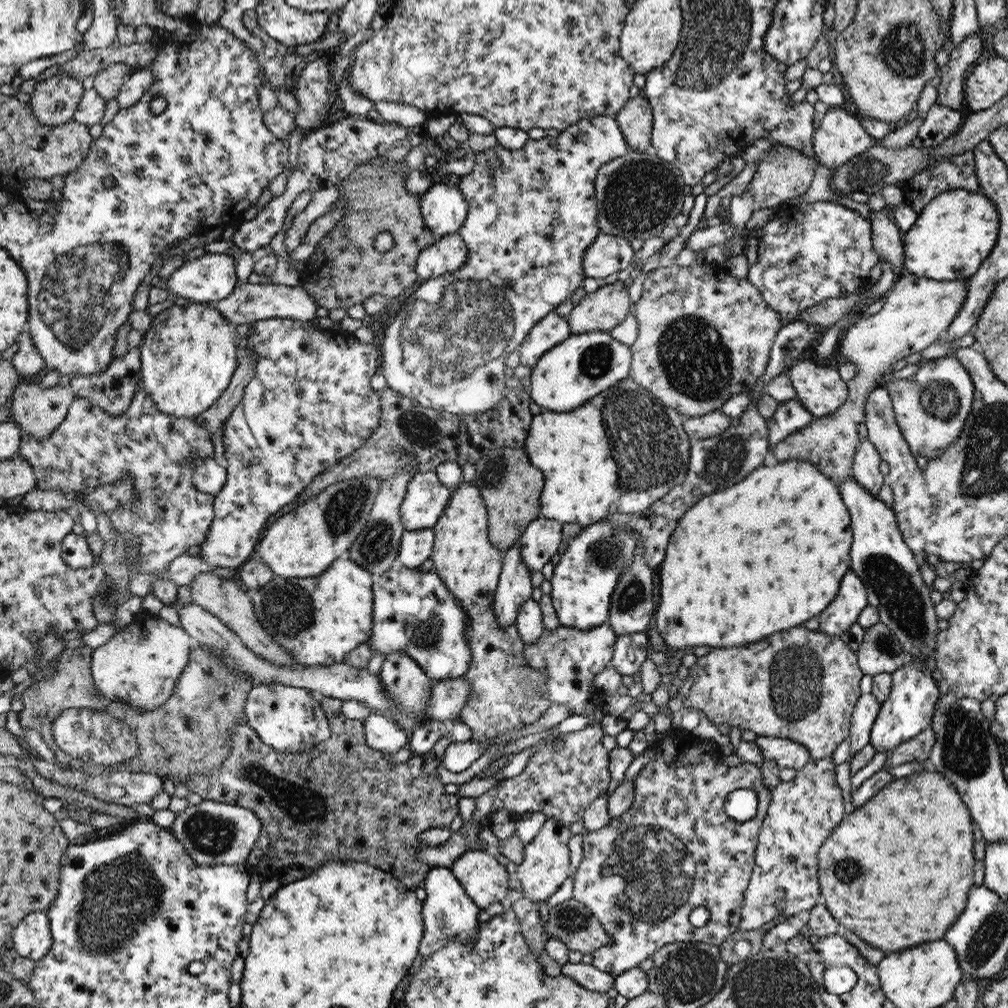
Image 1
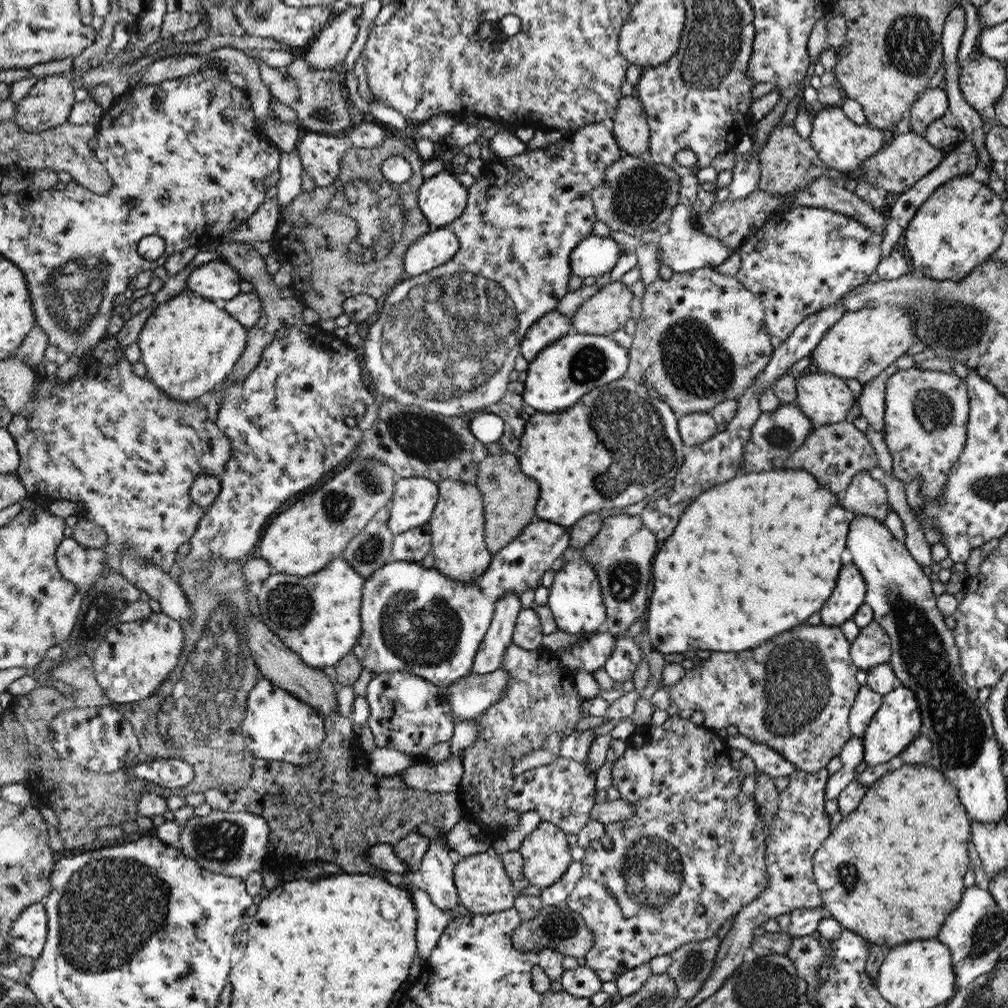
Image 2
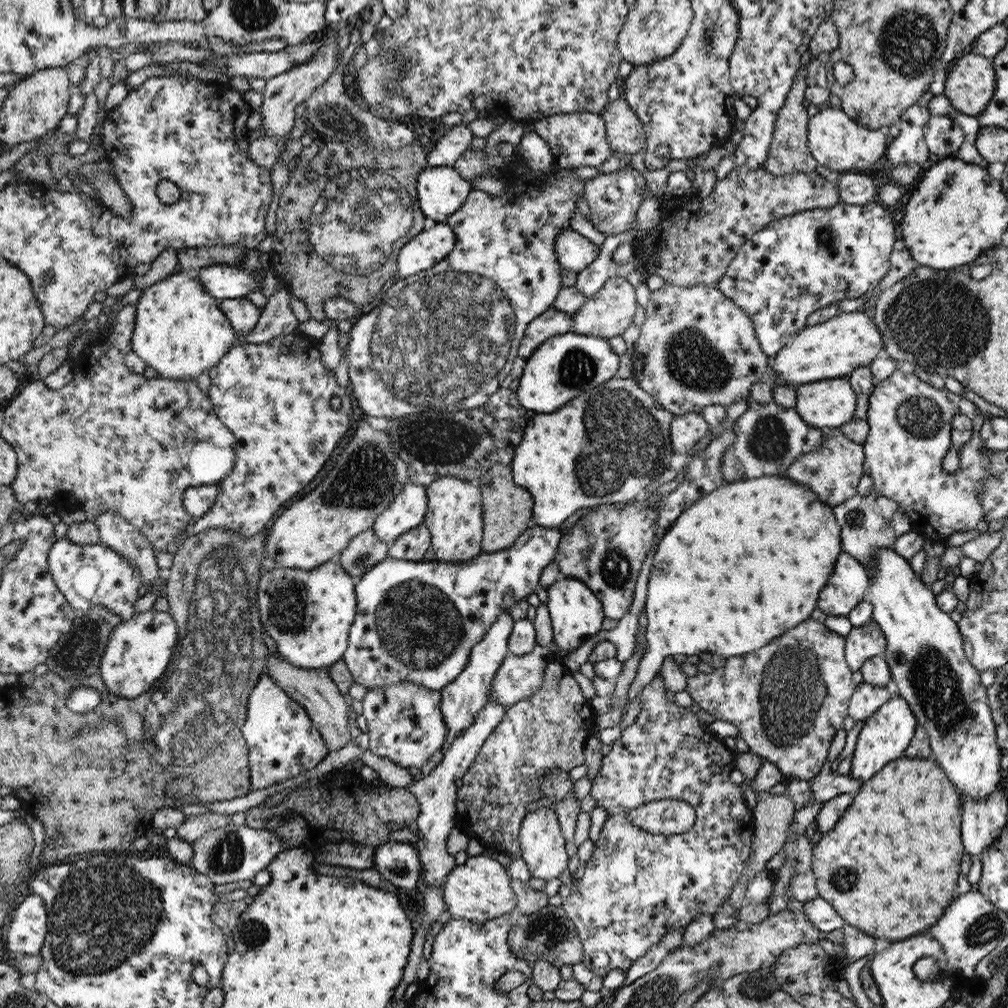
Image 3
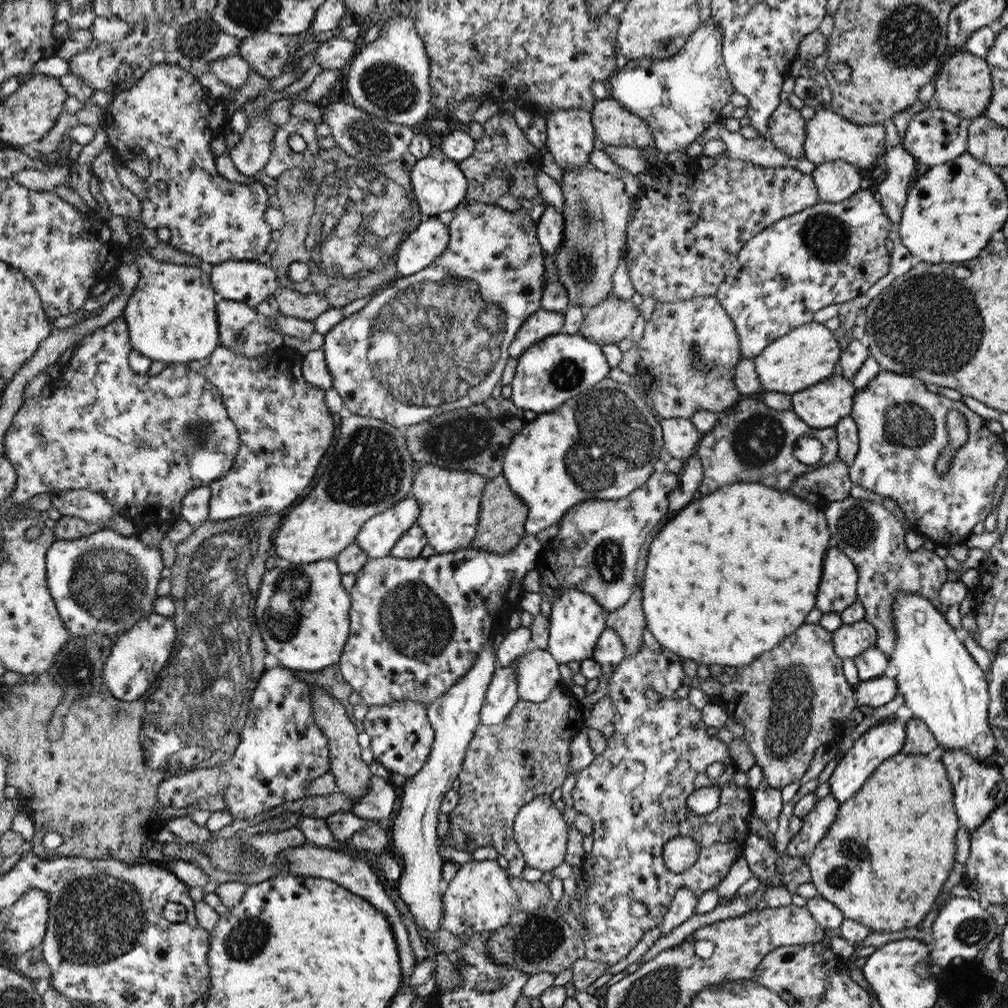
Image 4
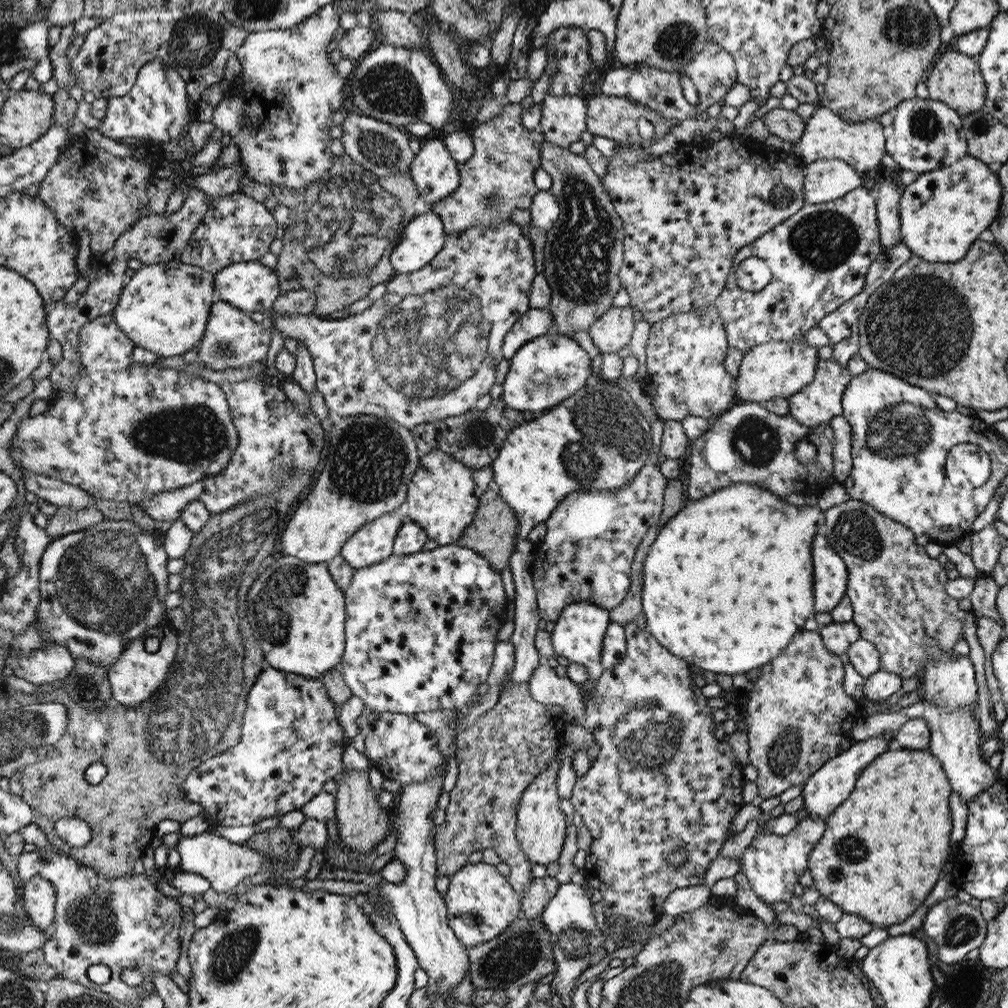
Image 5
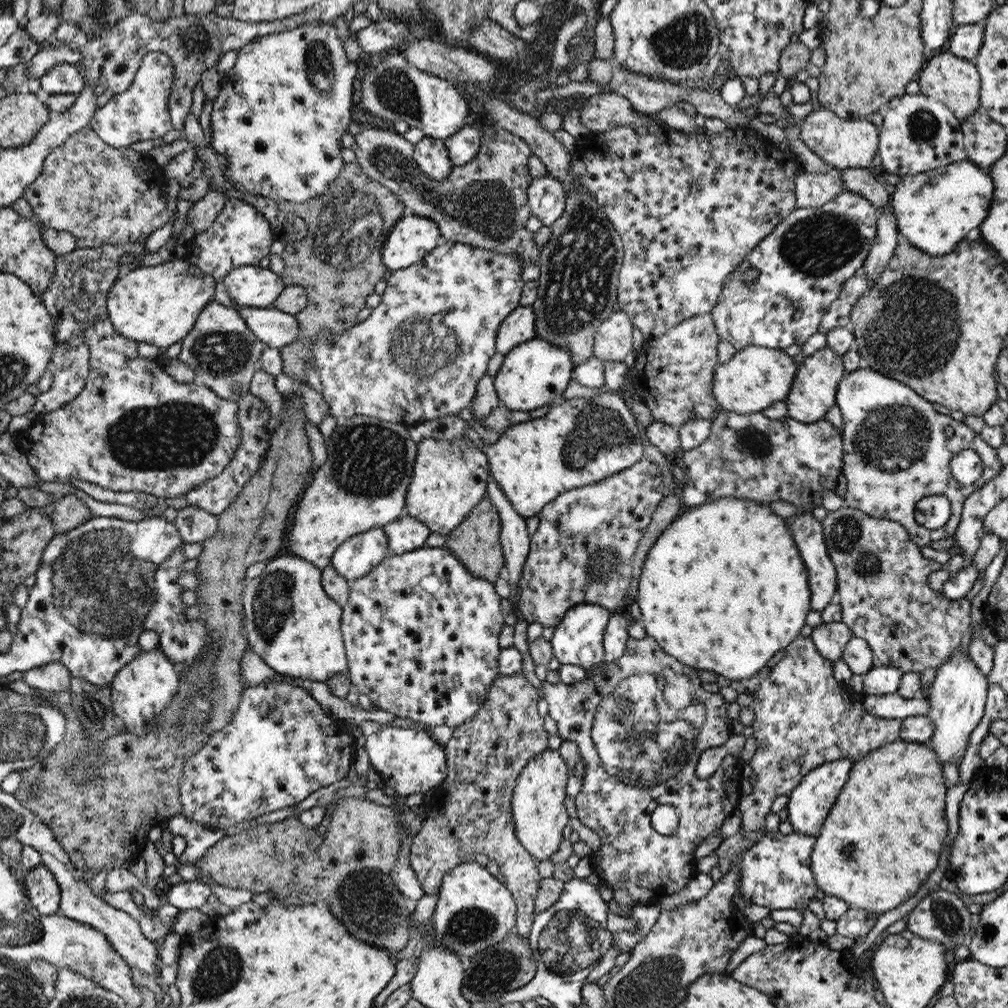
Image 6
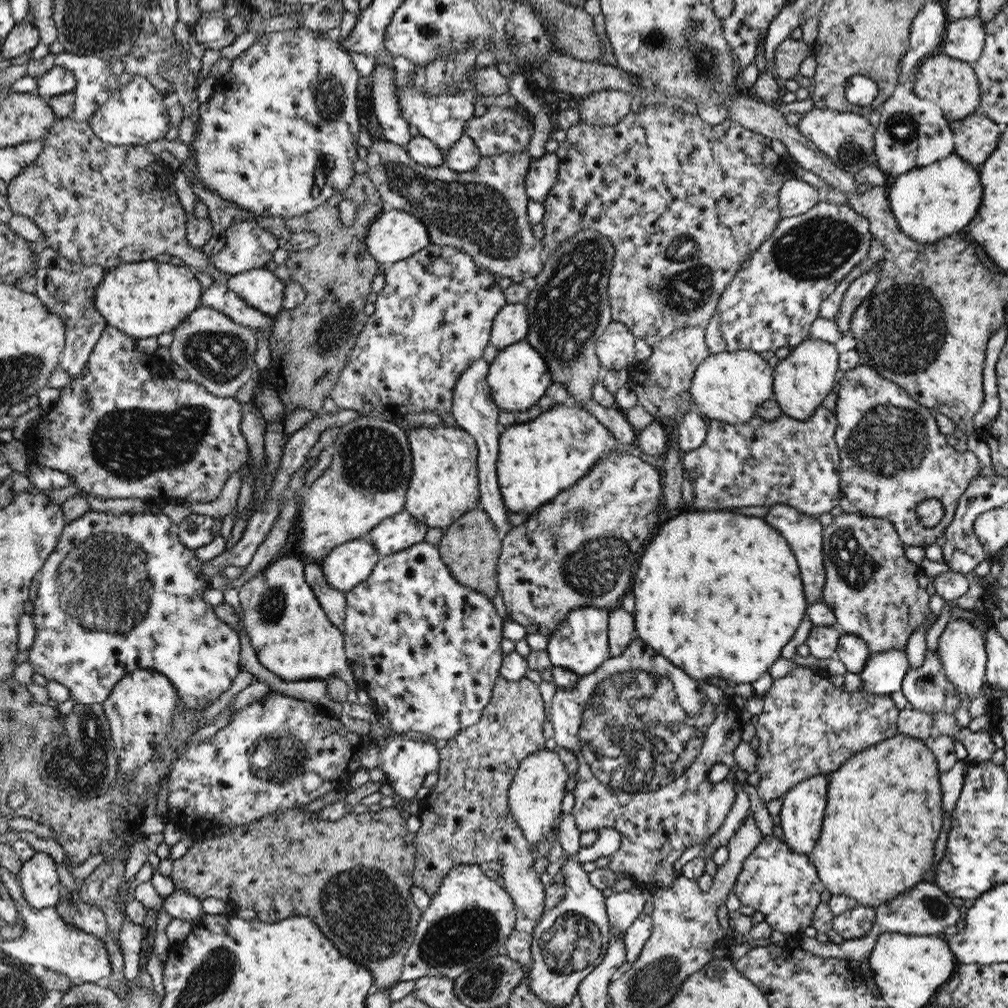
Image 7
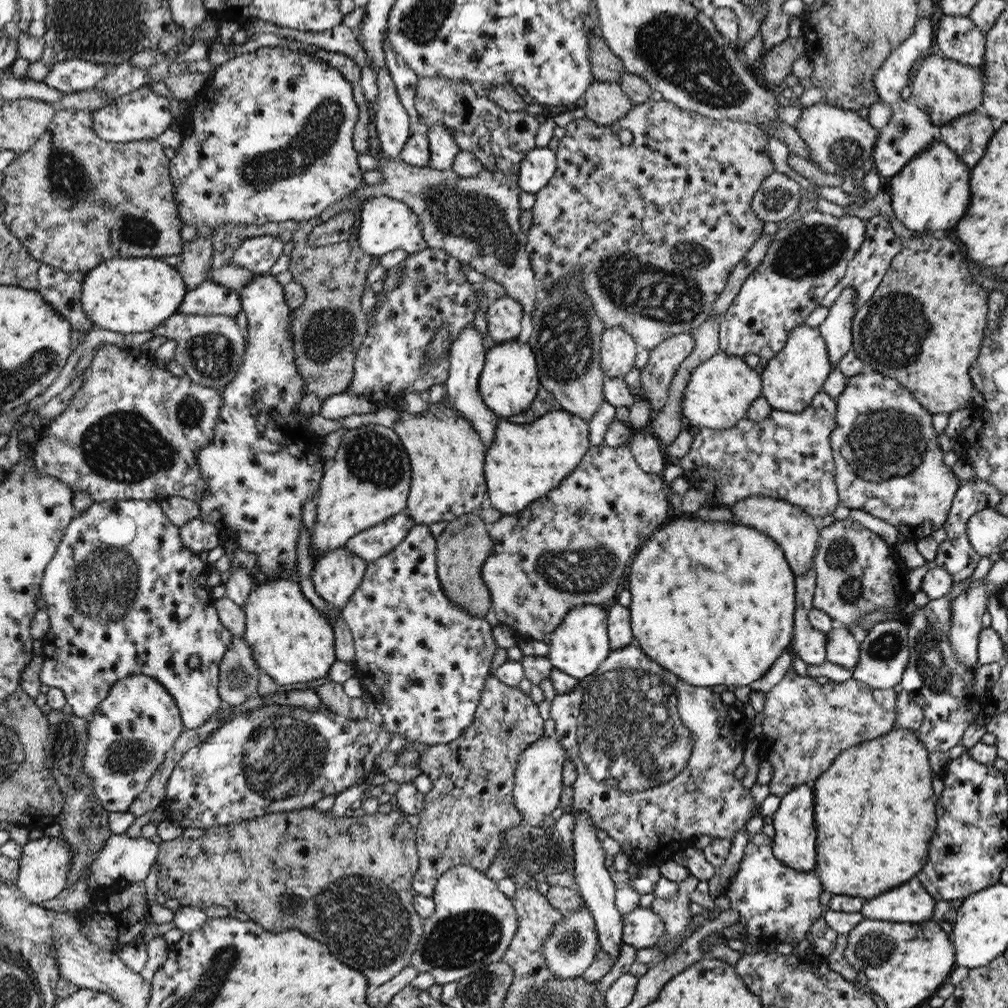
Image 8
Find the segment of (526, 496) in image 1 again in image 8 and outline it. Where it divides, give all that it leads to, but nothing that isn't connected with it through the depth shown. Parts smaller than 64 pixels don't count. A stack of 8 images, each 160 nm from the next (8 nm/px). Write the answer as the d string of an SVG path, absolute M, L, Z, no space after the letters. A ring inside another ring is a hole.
M478 512L459 516L447 523L436 541L437 575L445 595L470 615L485 618L490 612L491 591L483 581L482 570L494 548L494 541L486 532L486 523L478 516Z

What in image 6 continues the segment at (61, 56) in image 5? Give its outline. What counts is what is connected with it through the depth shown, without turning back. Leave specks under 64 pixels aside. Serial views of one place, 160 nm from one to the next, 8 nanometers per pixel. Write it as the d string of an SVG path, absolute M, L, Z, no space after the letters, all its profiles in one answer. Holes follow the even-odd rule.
M67 62L55 64L40 78L42 90L48 94L77 94L84 88L81 71Z

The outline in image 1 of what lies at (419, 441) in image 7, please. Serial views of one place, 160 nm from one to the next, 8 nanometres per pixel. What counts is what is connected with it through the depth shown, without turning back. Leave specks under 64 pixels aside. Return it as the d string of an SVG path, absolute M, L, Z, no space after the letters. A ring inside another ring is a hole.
M462 481L452 490L450 503L447 504L446 510L440 515L434 526L435 546L431 554L432 562L434 562L432 570L439 574L468 612L467 622L469 624L467 624L467 632L464 633L464 636L467 636L468 644L471 644L472 662L467 674L461 678L466 680L466 684L470 684L470 693L468 693L470 697L463 706L460 720L471 728L471 740L477 740L477 742L491 742L492 738L496 738L512 728L534 724L542 718L542 714L551 705L546 696L542 696L538 692L538 689L548 681L547 670L544 667L533 669L524 664L525 645L524 640L520 639L520 632L516 629L516 624L502 629L500 622L496 621L494 602L499 576L502 574L504 552L490 544L487 526L487 508L480 489L472 482Z

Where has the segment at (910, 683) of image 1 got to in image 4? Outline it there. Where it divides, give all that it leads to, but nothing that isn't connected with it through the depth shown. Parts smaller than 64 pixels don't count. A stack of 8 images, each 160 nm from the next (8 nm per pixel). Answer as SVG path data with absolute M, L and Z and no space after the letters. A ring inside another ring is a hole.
M897 716L892 721L878 722L878 724L873 725L864 733L856 736L852 747L847 750L848 752L844 754L844 757L839 760L838 765L834 768L823 791L833 794L840 805L854 798L862 790L867 779L870 779L871 775L874 774L876 768L884 763L884 760L891 759L892 756L903 752L905 740L905 722L897 719Z

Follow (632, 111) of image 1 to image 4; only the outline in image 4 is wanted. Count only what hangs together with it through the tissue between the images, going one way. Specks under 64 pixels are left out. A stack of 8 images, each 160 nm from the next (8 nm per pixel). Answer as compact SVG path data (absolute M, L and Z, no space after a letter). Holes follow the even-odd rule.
M596 99L595 106L591 110L591 121L596 137L606 146L628 146L642 149L654 144L653 130L647 121L625 109L617 100Z

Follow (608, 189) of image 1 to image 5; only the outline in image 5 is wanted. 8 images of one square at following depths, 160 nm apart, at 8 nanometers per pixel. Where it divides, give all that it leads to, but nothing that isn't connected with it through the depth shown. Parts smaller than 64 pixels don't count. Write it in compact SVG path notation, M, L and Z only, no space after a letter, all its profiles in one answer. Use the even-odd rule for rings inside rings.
M544 140L540 151L541 169L548 172L552 178L551 193L558 201L562 210L558 222L546 233L544 244L544 272L552 289L552 298L549 308L546 308L558 328L557 333L572 337L575 330L590 330L606 311L611 310L616 300L614 299L623 288L622 278L619 273L622 266L622 243L625 236L623 218L616 213L614 198L604 188L604 182L598 182L598 176L592 172L588 160L578 154L572 154L564 148Z

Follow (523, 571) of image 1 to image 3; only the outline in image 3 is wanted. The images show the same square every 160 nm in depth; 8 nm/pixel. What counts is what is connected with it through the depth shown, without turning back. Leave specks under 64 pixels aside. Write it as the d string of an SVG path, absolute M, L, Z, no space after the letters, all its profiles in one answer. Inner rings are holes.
M508 611L500 613L496 621L491 625L485 638L476 644L471 652L470 663L448 687L442 690L442 711L447 723L447 740L442 746L442 753L448 751L448 747L455 742L461 732L467 730L476 719L476 716L488 703L488 693L492 690L492 682L497 671L510 653L510 640L515 621Z

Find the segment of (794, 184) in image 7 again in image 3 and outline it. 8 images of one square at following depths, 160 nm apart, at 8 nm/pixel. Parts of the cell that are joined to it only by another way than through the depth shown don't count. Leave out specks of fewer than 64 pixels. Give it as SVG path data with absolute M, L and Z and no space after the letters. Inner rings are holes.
M845 172L838 178L837 190L843 204L864 206L878 202L876 186L868 174Z

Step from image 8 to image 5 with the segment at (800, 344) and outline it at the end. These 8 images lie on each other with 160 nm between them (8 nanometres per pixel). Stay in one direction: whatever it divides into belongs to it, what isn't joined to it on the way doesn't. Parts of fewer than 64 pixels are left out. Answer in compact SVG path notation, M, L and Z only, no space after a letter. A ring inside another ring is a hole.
M832 358L820 359L812 382L788 399L789 415L794 417L800 424L808 425L809 427L815 427L822 423L829 424L832 418L843 416L842 400L852 378L854 377L851 375L851 371Z

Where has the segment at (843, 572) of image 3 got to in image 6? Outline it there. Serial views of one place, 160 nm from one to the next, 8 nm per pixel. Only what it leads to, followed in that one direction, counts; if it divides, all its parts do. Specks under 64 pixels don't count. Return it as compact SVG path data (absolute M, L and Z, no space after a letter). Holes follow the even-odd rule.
M806 512L790 517L788 526L792 528L792 536L796 536L796 544L800 544L800 552L804 552L804 564L808 564L808 580L812 580L811 608L814 611L823 611L827 604L835 601L838 592L838 570L831 559L827 548L826 537L823 535L823 523L816 520L812 512Z

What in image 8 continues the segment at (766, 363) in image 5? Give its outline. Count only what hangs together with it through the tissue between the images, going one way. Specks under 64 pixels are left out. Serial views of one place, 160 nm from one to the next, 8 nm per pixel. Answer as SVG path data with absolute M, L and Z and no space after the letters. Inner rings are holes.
M718 352L692 371L683 390L682 417L686 426L694 430L732 428L746 417L751 404L762 396L762 392L762 375L748 366L743 357Z

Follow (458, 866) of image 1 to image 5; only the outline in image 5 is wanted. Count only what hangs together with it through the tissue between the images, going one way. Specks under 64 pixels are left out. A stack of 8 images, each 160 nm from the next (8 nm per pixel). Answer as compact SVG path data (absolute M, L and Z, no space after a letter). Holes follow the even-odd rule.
M467 863L452 875L444 896L447 902L447 919L456 936L467 946L476 946L496 939L515 922L520 912L522 896L498 874L496 866L484 863Z

